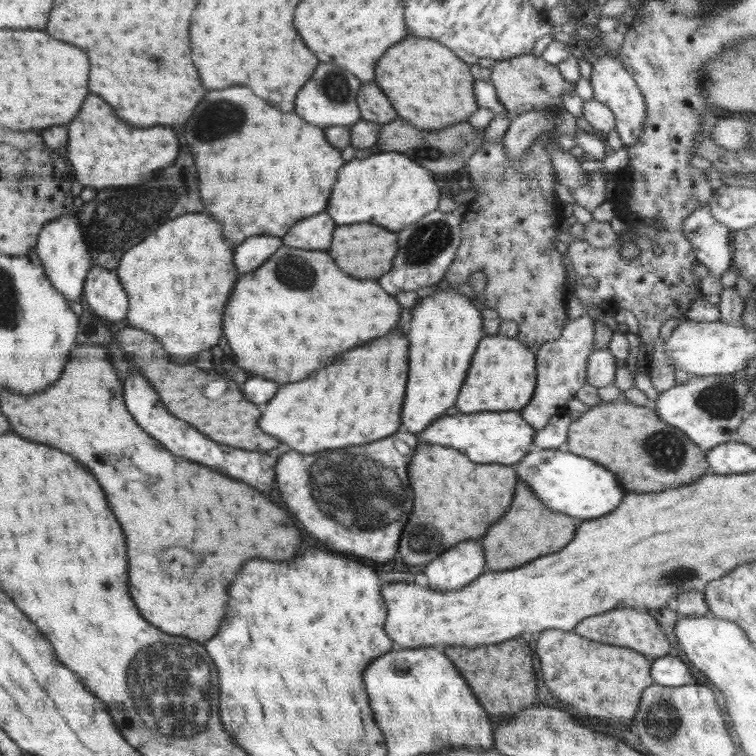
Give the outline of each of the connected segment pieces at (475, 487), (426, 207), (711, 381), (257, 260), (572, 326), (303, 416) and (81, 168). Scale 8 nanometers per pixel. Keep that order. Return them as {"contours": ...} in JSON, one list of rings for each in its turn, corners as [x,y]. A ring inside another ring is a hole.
{"contours":[[[[422,442],[414,451],[408,476],[414,490],[414,510],[402,530],[398,552],[406,564],[422,567],[458,542],[484,536],[486,530],[510,508],[519,481],[513,465],[476,464],[462,451]]],[[[384,150],[373,153],[365,160],[350,160],[340,167],[326,212],[336,224],[354,224],[364,220],[398,232],[434,212],[443,192],[436,185],[432,171],[404,153]]],[[[691,375],[684,384],[677,384],[666,392],[660,392],[652,404],[658,417],[680,428],[704,451],[733,439],[735,430],[746,417],[744,396],[750,391],[749,380],[736,379],[734,375]]],[[[252,236],[252,238],[246,238],[240,246],[236,246],[234,267],[239,270],[239,275],[248,273],[246,270],[258,268],[268,256],[272,256],[282,245],[283,242],[278,236]]],[[[585,312],[580,318],[570,320],[556,340],[545,342],[538,348],[535,354],[537,385],[534,398],[519,411],[534,429],[544,428],[552,416],[570,414],[568,402],[587,383],[588,355],[593,351],[593,338],[594,319]]],[[[396,326],[388,336],[340,354],[334,364],[316,370],[310,378],[281,385],[268,406],[262,408],[258,427],[278,437],[289,449],[304,454],[326,448],[360,446],[394,434],[400,426],[406,394],[409,344],[410,339]]],[[[94,94],[84,100],[82,110],[68,124],[68,136],[70,140],[63,152],[74,172],[73,180],[84,187],[108,188],[148,182],[154,170],[170,166],[180,150],[180,142],[172,128],[134,128],[122,122],[104,98]]]]}

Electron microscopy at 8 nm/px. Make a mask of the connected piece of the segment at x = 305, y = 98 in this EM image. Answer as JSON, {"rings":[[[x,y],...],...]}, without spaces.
{"rings":[[[318,64],[312,78],[298,92],[294,112],[302,116],[306,122],[323,128],[334,125],[352,126],[361,120],[357,95],[362,85],[358,77],[336,64]]]}

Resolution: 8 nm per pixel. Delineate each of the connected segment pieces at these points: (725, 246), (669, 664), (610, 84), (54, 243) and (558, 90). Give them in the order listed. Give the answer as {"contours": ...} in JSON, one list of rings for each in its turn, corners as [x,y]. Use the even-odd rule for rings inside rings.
{"contours":[[[[706,203],[684,219],[682,230],[698,254],[696,259],[708,268],[708,274],[720,279],[731,267],[729,228],[712,217]]],[[[670,655],[653,661],[650,676],[654,683],[664,687],[679,687],[694,681],[691,668],[682,660],[672,658]]],[[[597,51],[593,60],[590,82],[593,89],[593,98],[606,104],[615,118],[615,130],[618,132],[624,146],[636,144],[644,132],[647,109],[643,93],[636,85],[634,78],[626,71],[622,62],[616,57]]],[[[74,197],[74,209],[68,215],[56,217],[53,221],[48,221],[39,232],[35,251],[44,265],[44,271],[52,287],[60,291],[64,298],[79,301],[82,298],[84,281],[88,271],[93,267],[92,255],[84,242],[82,227],[80,227],[80,212],[85,204],[80,198]]],[[[532,52],[509,59],[500,59],[492,66],[490,72],[491,83],[503,108],[510,114],[520,115],[534,111],[534,109],[552,109],[558,114],[562,105],[562,94],[574,90],[575,83],[564,80],[557,65],[545,62]]]]}

